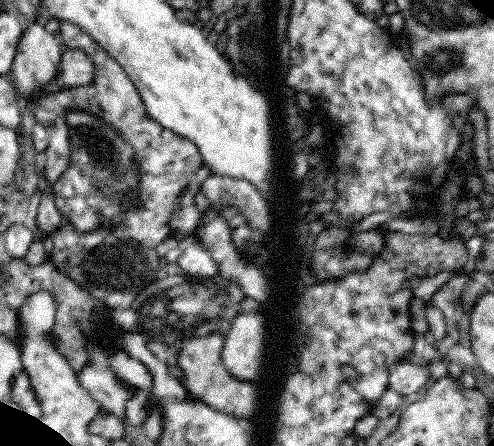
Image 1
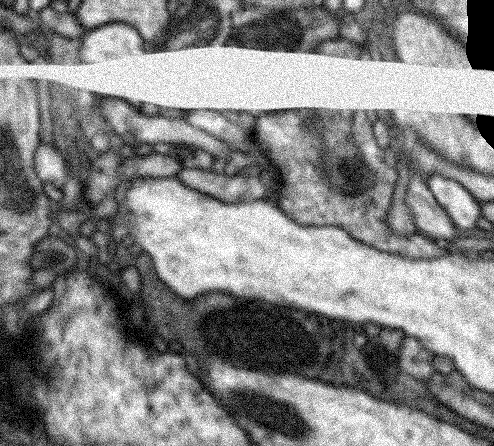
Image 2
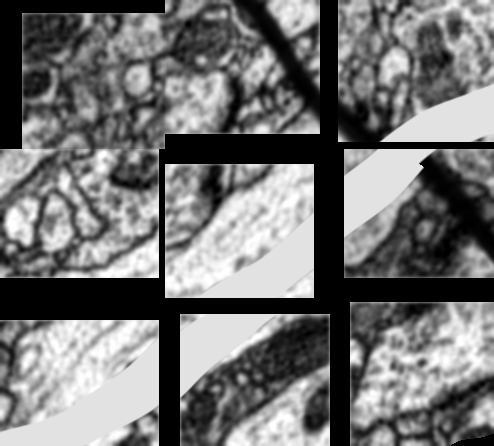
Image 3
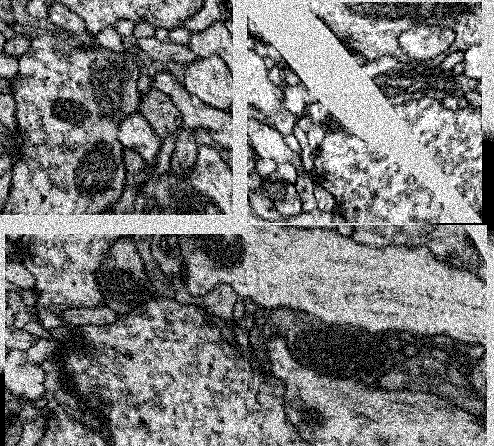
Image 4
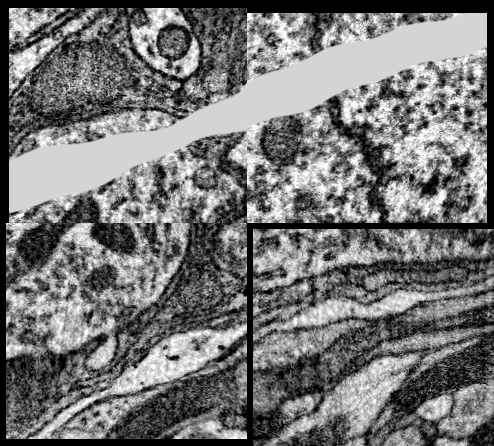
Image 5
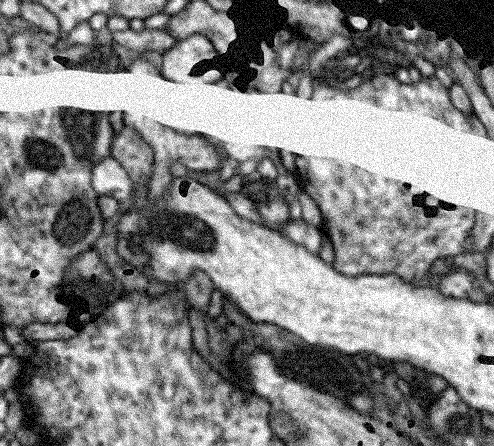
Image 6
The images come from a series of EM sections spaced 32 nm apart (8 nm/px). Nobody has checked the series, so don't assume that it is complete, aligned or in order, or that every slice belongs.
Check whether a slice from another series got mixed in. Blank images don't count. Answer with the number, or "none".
5

